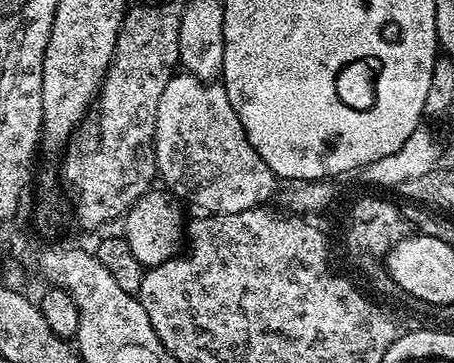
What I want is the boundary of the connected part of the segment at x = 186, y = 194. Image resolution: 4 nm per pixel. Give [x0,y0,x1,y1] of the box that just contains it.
[153,73,277,215]

